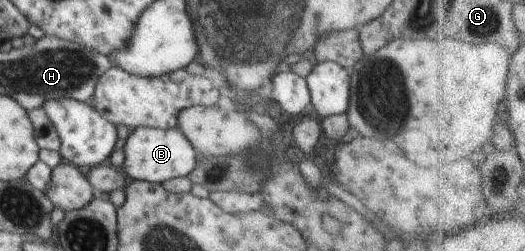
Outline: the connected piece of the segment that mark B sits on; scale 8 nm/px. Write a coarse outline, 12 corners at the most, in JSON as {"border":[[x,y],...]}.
{"border":[[137,127],[124,147],[130,181],[188,176],[199,155],[179,129]]}

